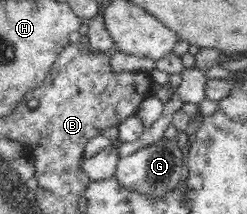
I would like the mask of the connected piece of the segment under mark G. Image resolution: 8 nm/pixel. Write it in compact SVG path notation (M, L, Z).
M160 139L138 149L134 153L121 157L116 166L115 177L124 185L151 196L159 196L174 189L181 179L185 179L185 151L177 145L177 140Z

